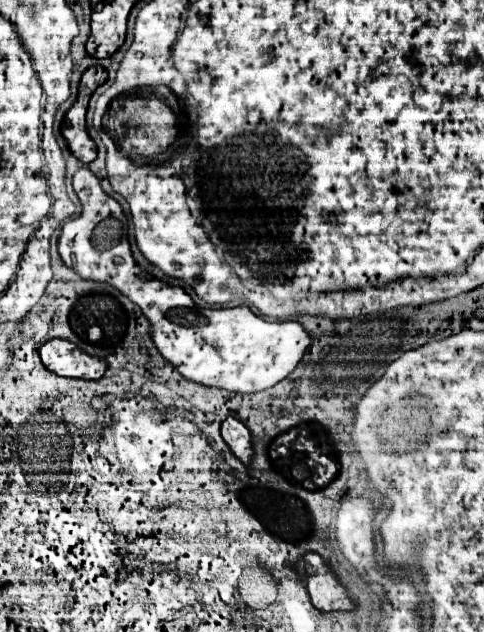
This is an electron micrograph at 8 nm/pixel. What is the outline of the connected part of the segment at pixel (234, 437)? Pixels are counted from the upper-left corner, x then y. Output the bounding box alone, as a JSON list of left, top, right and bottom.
[221,416,251,464]

